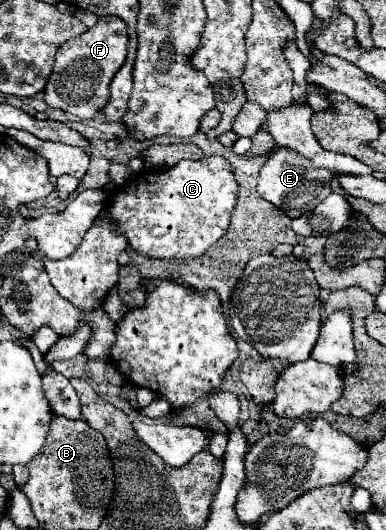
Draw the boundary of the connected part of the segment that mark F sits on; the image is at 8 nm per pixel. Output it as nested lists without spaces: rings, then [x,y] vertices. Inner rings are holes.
[[[103,16],[85,34],[75,36],[59,46],[53,72],[43,90],[43,100],[49,108],[69,112],[77,118],[91,120],[107,106],[109,84],[115,72],[125,64],[127,56],[127,24],[117,16]]]

